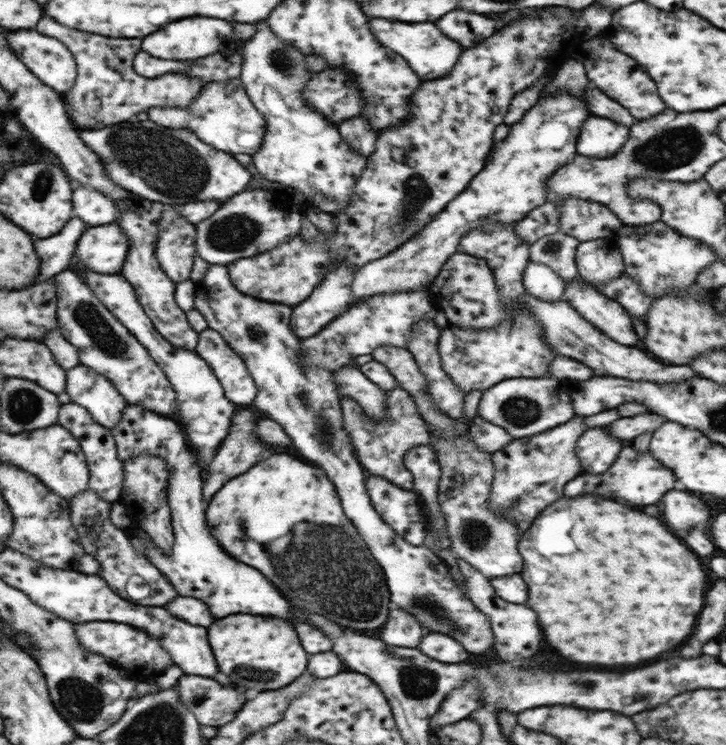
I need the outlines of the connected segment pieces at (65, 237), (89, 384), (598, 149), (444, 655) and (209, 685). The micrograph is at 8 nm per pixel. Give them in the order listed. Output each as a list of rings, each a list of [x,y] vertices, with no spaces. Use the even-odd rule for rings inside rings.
[[[72,218],[72,224],[68,224],[68,228],[64,228],[64,232],[50,236],[50,240],[48,238],[36,240],[36,248],[40,248],[40,256],[44,256],[44,276],[40,276],[40,280],[36,280],[36,284],[42,284],[48,278],[52,278],[54,274],[68,268],[68,264],[74,256],[76,242],[78,242],[80,234],[84,232],[84,228],[86,226],[82,220]]]
[[[79,364],[66,372],[66,393],[72,402],[83,405],[96,421],[111,429],[122,420],[126,399],[110,379]]]
[[[590,115],[580,128],[576,153],[594,158],[613,157],[629,137],[629,128],[615,121]]]
[[[438,632],[424,633],[418,648],[426,656],[448,664],[462,663],[468,658],[468,651],[460,642]]]
[[[184,673],[177,680],[176,689],[180,701],[204,726],[220,727],[232,722],[244,702],[248,702],[246,692],[203,676]]]

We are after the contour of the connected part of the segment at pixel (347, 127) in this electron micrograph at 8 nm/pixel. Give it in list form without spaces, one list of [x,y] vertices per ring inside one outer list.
[[[359,115],[344,120],[338,128],[342,139],[348,143],[350,149],[367,158],[374,153],[379,133],[373,130],[368,120]]]

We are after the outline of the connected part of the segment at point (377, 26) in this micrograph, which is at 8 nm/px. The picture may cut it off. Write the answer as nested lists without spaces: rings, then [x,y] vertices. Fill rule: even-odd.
[[[372,17],[369,19],[368,27],[371,28],[372,33],[380,43],[389,48],[390,51],[402,56],[422,81],[448,76],[448,72],[452,72],[452,68],[458,62],[458,56],[464,52],[460,42],[448,38],[440,28],[431,22],[402,24],[400,21]]]

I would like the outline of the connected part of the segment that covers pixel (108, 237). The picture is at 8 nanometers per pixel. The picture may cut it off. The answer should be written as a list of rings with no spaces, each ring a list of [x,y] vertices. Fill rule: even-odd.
[[[118,224],[88,228],[84,240],[80,240],[80,252],[76,252],[82,266],[100,274],[119,274],[128,254],[128,238]]]

